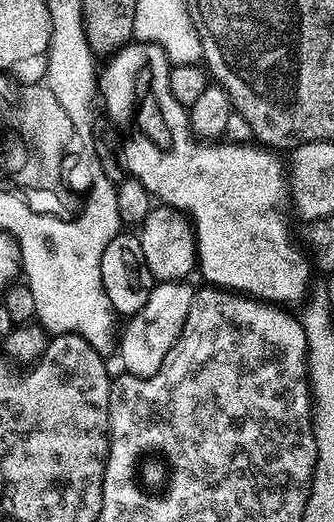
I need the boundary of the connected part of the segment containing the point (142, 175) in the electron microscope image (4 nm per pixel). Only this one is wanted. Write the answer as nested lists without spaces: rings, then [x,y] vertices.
[[[148,44],[144,46],[144,54],[146,62],[138,72],[132,72],[134,100],[130,118],[117,124],[124,137],[120,151],[125,171],[141,182],[151,197],[158,199],[159,196],[163,205],[177,208],[190,217],[198,241],[196,264],[200,272],[202,268],[202,276],[206,279],[203,281],[207,285],[235,290],[263,302],[301,301],[307,295],[306,283],[310,280],[312,264],[301,247],[298,249],[296,245],[290,244],[286,220],[278,209],[282,204],[282,196],[284,200],[288,192],[288,176],[283,161],[281,164],[274,157],[277,155],[273,151],[253,143],[196,142],[190,130],[187,105],[172,98],[172,65],[166,51],[158,44]]]

